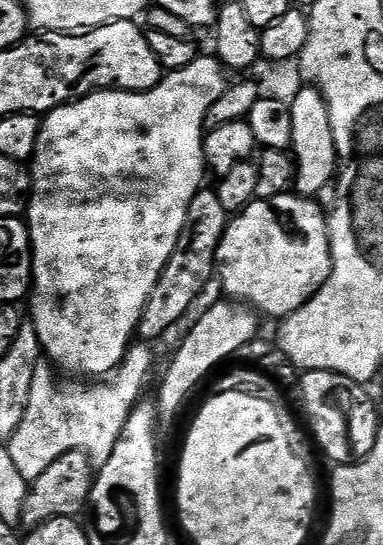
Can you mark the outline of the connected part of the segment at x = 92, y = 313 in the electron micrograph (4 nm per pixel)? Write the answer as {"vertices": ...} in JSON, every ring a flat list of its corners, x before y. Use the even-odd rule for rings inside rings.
{"vertices":[[198,57,186,69,167,72,160,84,149,91,95,91,75,103,64,103,43,116,36,153,30,163,31,188,26,204,28,236,32,238,33,284,30,288,30,322,36,327,41,352,47,357,49,355,53,359,51,362,57,368,60,366,66,374,108,377,127,355,154,285,158,285,158,277,164,272,164,266,170,261,178,245,178,237,184,228,190,201,194,201,196,192,201,190,203,184,200,182,203,181,204,175,206,176,204,136,208,110,212,108,214,101,218,101,218,97,222,97,226,86,224,75,226,76,226,68,219,59]]}

